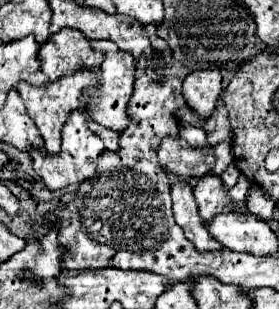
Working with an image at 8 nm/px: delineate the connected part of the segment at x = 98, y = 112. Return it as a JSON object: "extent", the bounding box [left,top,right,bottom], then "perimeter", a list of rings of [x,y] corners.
{"extent":[88,40,136,132],"perimeter":[[[92,40],[90,46],[92,46],[92,50],[98,50],[98,52],[104,54],[104,62],[100,66],[100,86],[90,96],[90,110],[88,110],[88,114],[100,126],[106,126],[106,128],[122,132],[128,126],[128,122],[130,122],[130,118],[126,114],[126,108],[128,108],[128,100],[130,100],[130,96],[134,92],[136,62],[134,62],[130,52],[118,50],[116,44],[110,42],[110,40]]]}

